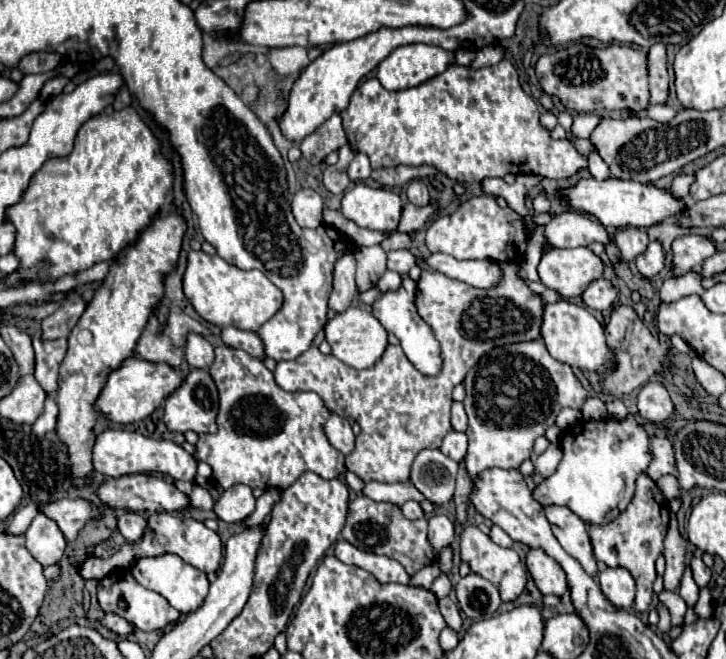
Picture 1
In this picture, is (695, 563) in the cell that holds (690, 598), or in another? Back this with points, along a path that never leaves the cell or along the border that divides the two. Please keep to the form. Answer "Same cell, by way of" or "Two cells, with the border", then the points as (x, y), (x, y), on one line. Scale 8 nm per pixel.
Two cells, with the border (689, 567), (691, 568), (695, 583), (701, 589)

